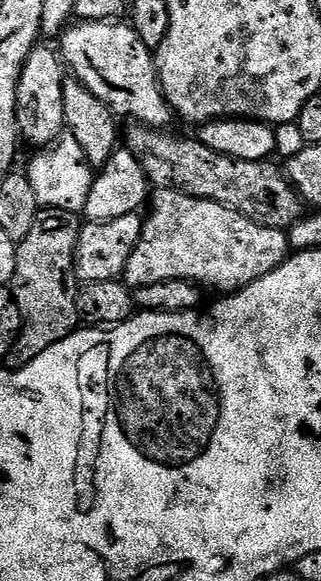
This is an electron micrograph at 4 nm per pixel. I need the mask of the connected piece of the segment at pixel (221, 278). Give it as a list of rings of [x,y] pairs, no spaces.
[[[162,189],[151,198],[138,247],[134,247],[134,255],[130,255],[126,263],[122,280],[133,291],[154,283],[177,280],[191,281],[205,290],[217,289],[220,295],[231,295],[237,289],[244,289],[254,283],[259,277],[270,275],[270,271],[277,269],[289,256],[290,246],[285,230],[262,227],[246,219],[246,215],[217,201],[199,201],[196,197],[173,189]]]

